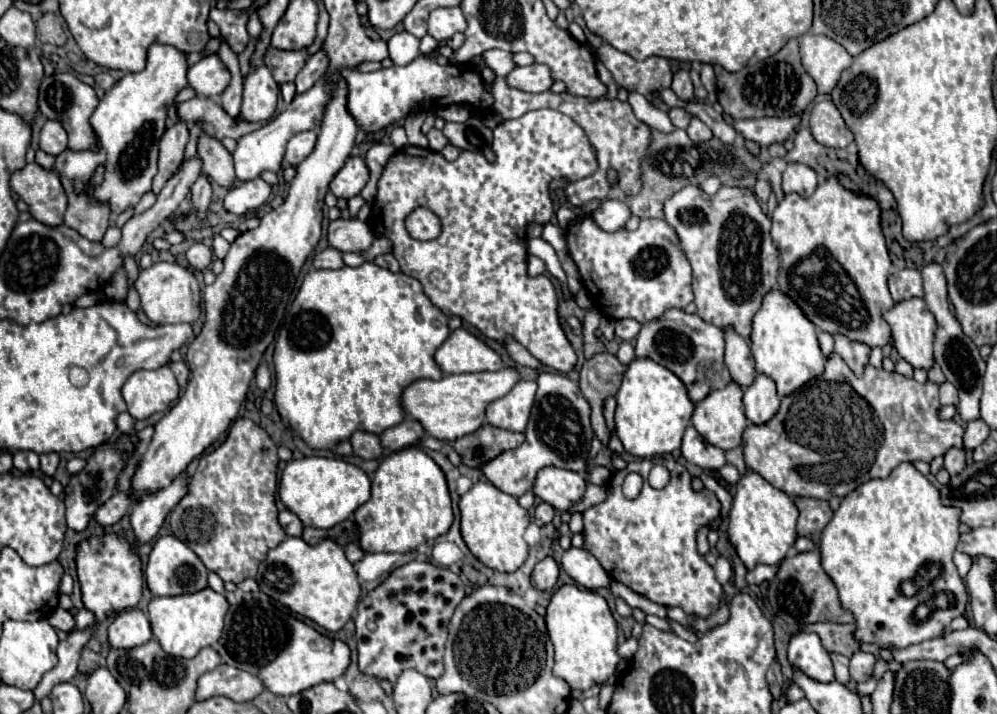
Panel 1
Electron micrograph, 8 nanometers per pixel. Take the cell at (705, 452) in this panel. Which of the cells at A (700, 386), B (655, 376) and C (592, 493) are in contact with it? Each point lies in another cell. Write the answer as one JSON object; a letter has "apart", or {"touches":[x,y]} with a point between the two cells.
{"A":"apart","B":{"touches":[683,435]},"C":"apart"}

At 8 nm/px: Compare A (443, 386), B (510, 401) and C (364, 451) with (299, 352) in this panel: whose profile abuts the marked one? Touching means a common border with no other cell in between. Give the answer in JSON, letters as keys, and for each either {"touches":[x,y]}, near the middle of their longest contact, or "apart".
{"A":{"touches":[409,385]},"B":"apart","C":{"touches":[363,431]}}

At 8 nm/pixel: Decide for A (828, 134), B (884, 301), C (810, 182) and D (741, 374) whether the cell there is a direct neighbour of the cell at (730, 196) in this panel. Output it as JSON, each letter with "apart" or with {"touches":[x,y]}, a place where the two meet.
{"A":"apart","B":{"touches":[777,250]},"C":"apart","D":{"touches":[736,332]}}

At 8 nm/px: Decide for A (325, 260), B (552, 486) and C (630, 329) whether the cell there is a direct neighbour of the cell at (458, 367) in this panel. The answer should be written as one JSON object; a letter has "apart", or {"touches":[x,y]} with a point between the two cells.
{"A":"apart","B":"apart","C":"apart"}

